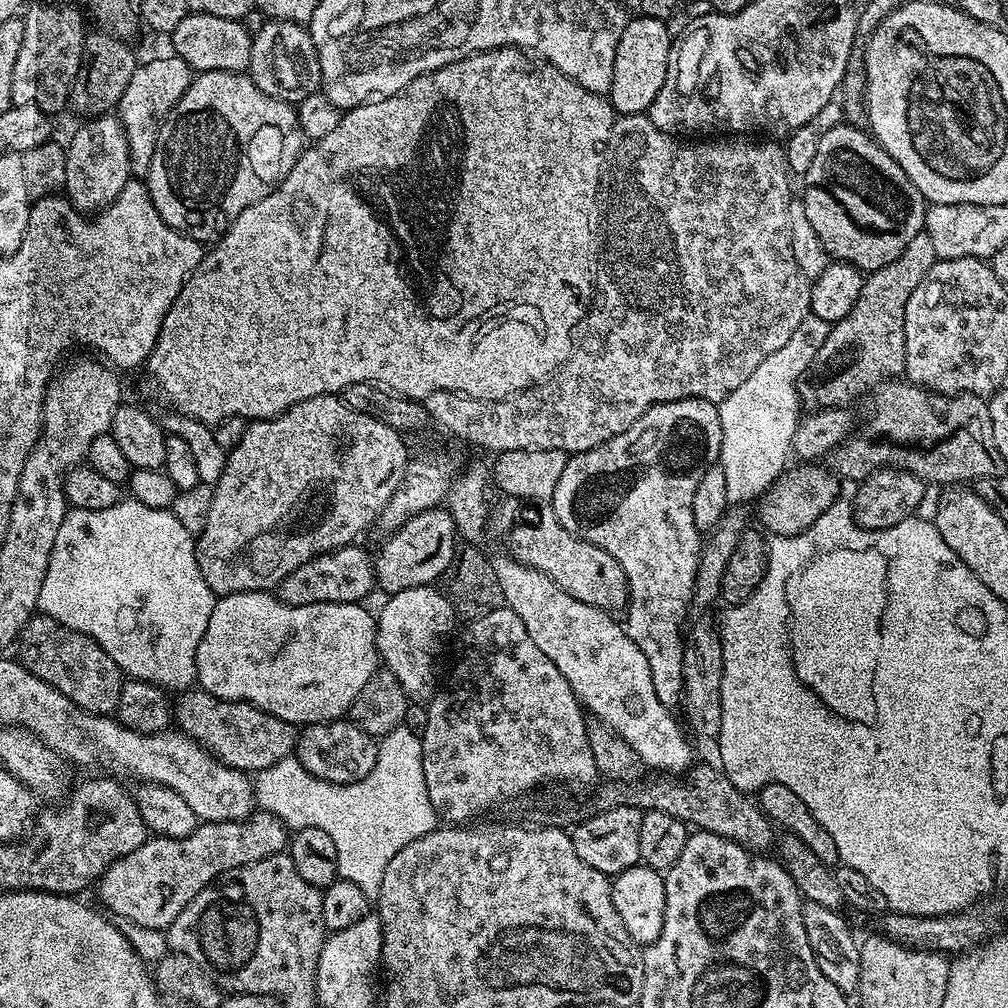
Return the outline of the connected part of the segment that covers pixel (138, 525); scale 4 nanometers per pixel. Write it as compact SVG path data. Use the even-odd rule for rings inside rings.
M124 498L119 504L110 506L106 510L78 508L69 511L68 515L64 517L62 526L58 530L58 538L54 538L50 566L46 570L46 578L42 582L42 594L38 594L36 607L43 615L54 618L62 626L66 626L70 630L78 630L94 642L98 642L98 646L102 646L102 650L106 650L106 654L110 654L110 658L114 658L114 662L125 677L145 680L165 690L173 690L172 688L188 690L196 684L198 642L202 642L202 634L206 634L206 622L210 622L210 614L216 602L217 597L210 590L210 586L206 586L206 582L202 578L202 570L198 570L196 540L188 533L186 526L182 526L182 522L178 522L178 518L174 518L174 514L169 509L142 506L142 502Z

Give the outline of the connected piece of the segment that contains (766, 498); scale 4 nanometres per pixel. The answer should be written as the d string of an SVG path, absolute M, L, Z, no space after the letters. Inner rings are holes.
M804 462L800 468L792 468L781 475L762 496L759 497L760 520L763 527L775 536L793 536L809 528L812 523L841 495L841 481L827 467L819 468L816 462Z

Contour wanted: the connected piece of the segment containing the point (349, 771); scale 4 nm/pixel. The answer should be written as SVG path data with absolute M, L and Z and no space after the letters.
M348 718L331 720L325 724L305 724L296 737L294 755L310 774L331 784L349 784L366 778L366 774L374 770L374 762L378 758L378 740Z

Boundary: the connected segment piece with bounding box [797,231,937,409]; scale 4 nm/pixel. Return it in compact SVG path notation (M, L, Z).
M923 231L911 239L906 250L902 250L894 262L865 275L858 302L854 302L846 318L829 327L826 342L822 342L818 354L814 354L810 366L806 366L800 375L797 394L801 405L812 404L808 406L817 409L848 406L851 400L867 397L873 388L903 373L906 302L910 302L910 294L918 290L918 282L926 278L936 261L934 246L928 233Z

